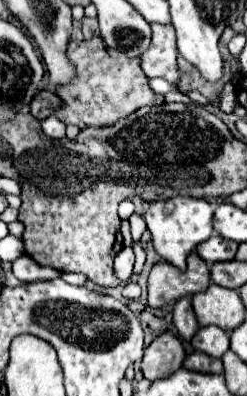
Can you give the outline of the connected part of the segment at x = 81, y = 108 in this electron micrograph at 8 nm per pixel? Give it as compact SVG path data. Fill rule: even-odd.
M94 35L88 41L70 41L68 57L76 63L76 79L68 87L56 89L56 95L64 101L64 105L56 109L56 117L66 125L76 125L80 129L104 127L128 117L144 105L164 103L164 95L150 89L148 77L140 67L140 57L128 59L126 55L120 55L120 51L112 51L100 35Z

